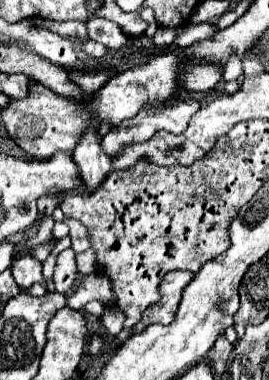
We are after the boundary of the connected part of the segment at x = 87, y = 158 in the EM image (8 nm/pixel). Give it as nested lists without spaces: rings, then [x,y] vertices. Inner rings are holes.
[[[90,127],[84,133],[84,137],[80,139],[80,143],[72,153],[72,159],[80,169],[82,187],[86,193],[96,191],[96,187],[102,183],[102,179],[110,173],[110,167],[112,167],[112,159],[102,151],[100,139],[96,137],[94,127]]]

